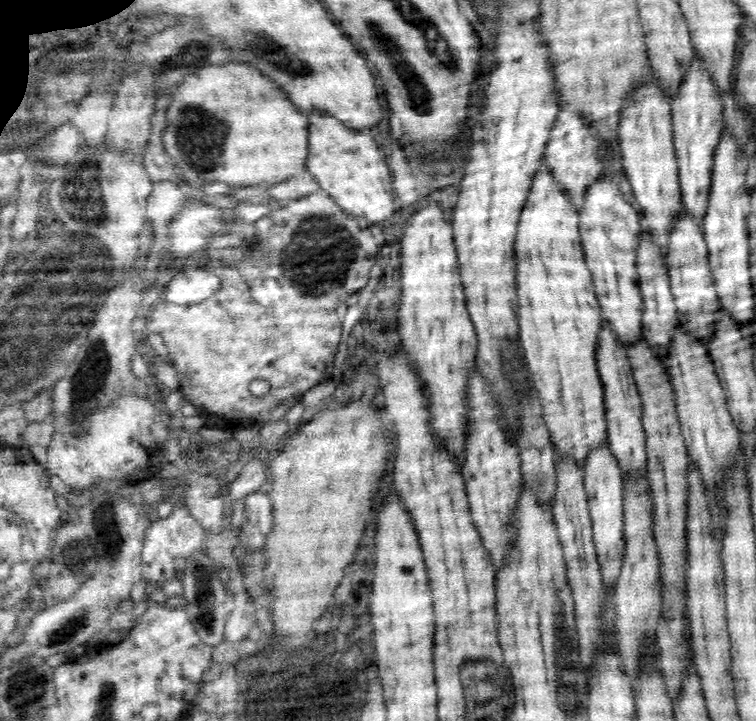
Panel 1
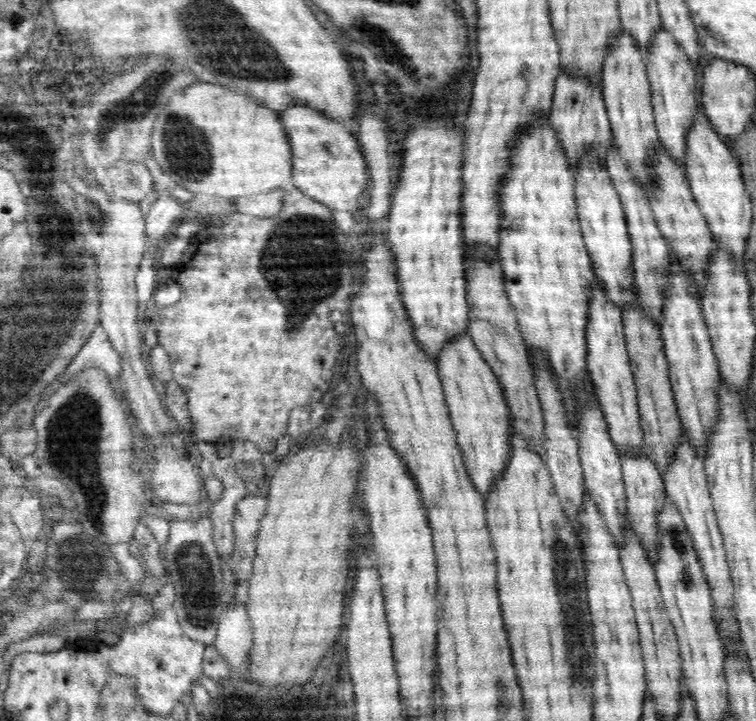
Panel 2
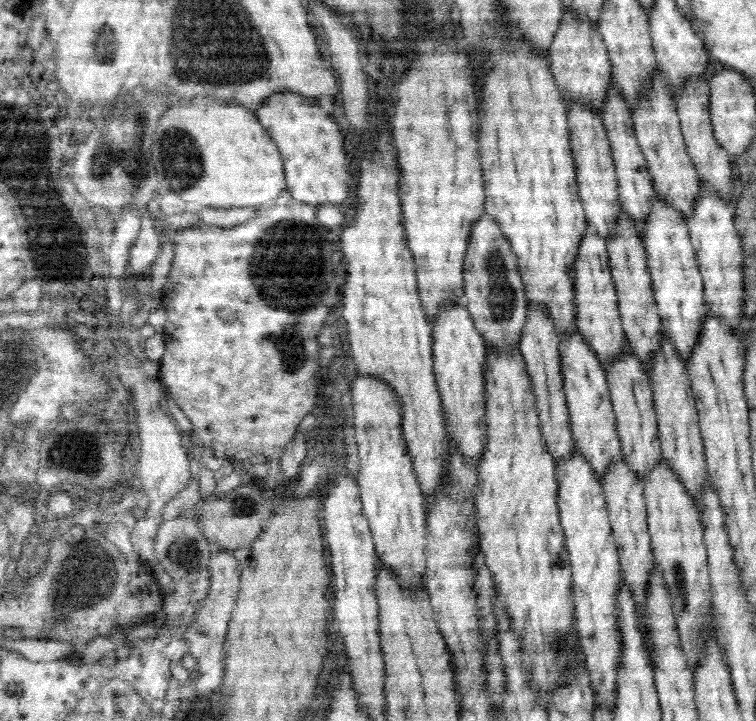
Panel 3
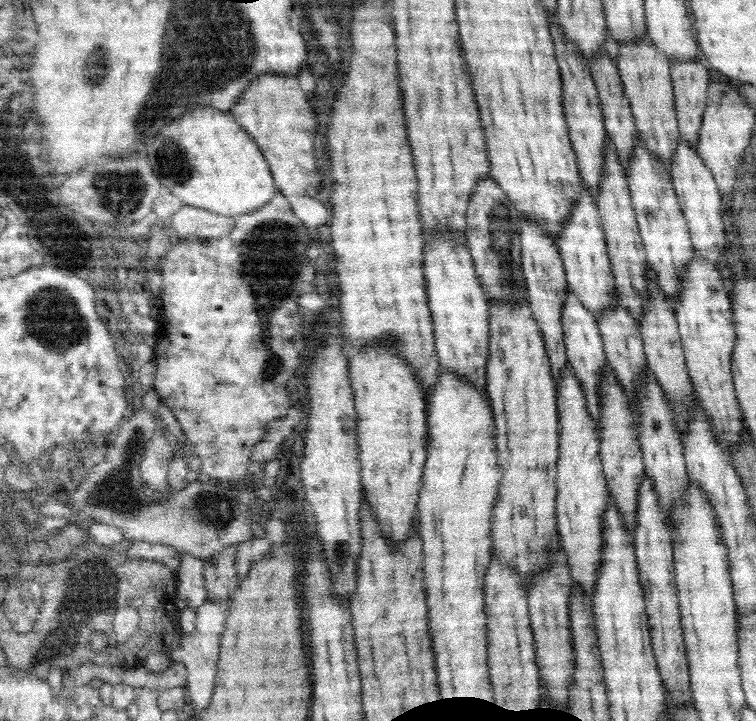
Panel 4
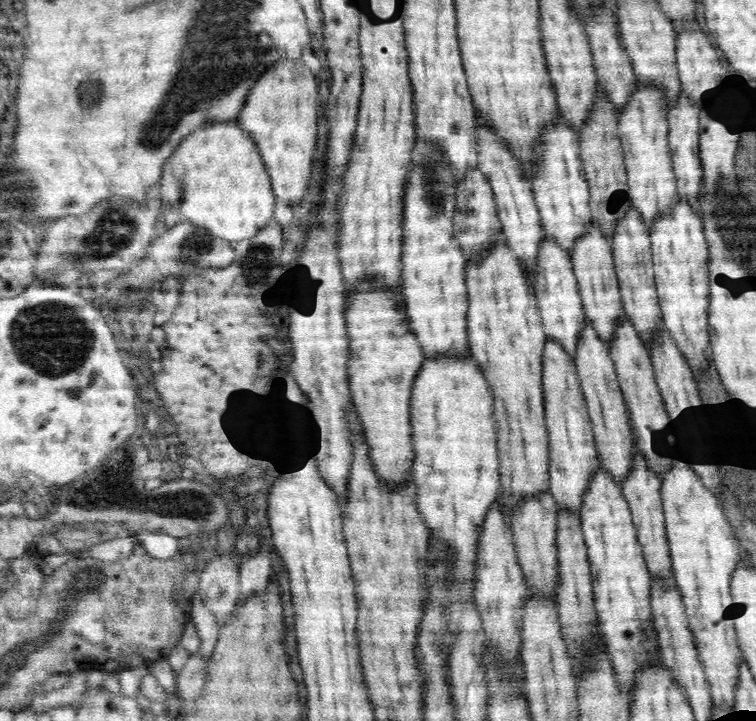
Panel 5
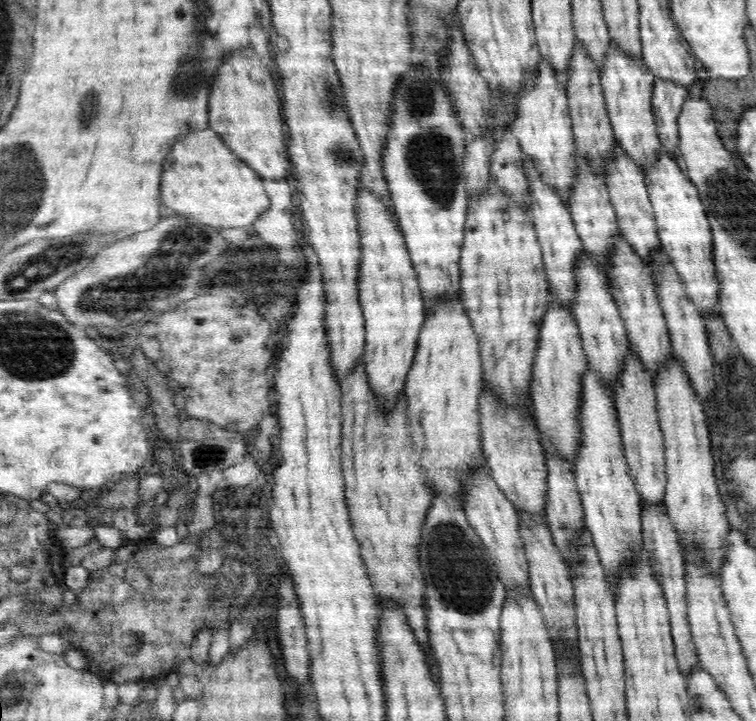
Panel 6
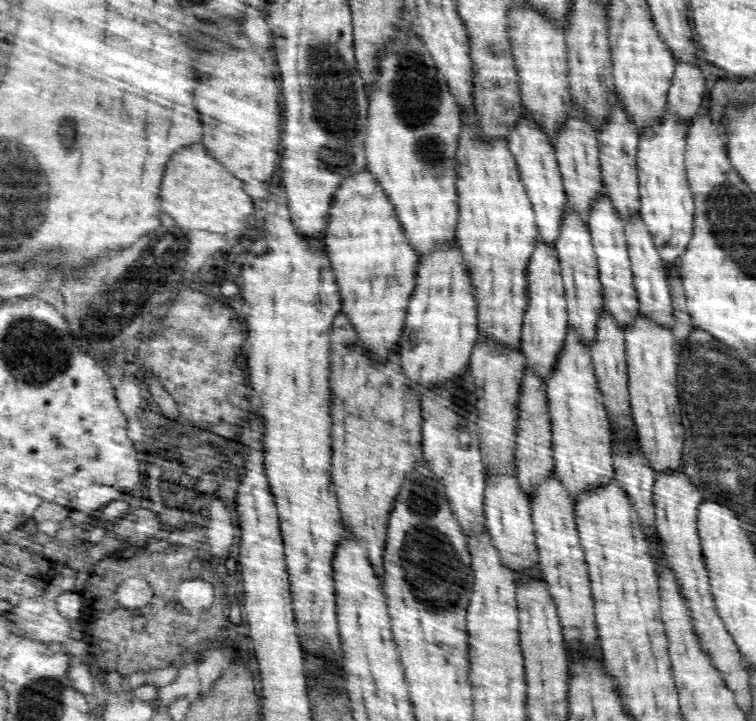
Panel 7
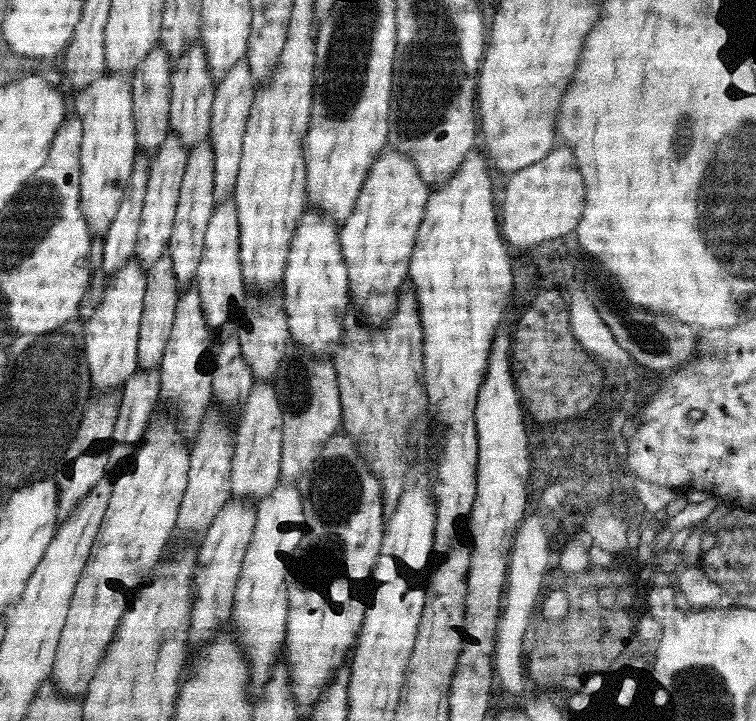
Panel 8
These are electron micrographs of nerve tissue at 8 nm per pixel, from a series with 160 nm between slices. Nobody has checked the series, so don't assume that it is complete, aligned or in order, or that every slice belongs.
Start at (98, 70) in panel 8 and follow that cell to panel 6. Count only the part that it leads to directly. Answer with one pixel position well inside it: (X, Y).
(668, 96)

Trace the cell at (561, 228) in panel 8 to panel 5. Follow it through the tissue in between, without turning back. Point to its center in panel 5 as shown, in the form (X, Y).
(214, 176)

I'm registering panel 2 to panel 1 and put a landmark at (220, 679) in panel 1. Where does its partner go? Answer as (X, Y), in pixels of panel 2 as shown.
(219, 679)

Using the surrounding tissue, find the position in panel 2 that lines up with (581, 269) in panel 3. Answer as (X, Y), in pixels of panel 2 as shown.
(576, 269)

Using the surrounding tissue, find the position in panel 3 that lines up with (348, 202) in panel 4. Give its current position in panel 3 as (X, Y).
(350, 209)

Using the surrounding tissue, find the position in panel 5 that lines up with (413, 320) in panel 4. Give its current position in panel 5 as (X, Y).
(404, 333)

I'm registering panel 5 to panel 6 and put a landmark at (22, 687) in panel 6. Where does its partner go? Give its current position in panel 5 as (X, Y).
(9, 674)

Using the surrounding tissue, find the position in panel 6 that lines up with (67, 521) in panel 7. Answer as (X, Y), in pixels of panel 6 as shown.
(77, 505)

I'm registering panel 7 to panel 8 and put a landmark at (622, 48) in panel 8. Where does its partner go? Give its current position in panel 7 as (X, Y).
(126, 71)

